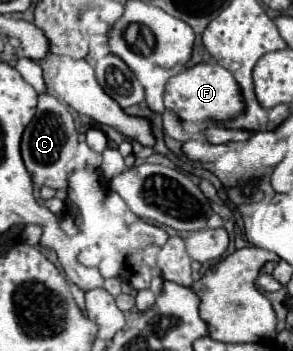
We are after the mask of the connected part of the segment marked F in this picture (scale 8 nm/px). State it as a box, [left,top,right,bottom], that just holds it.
[164,62,242,122]

